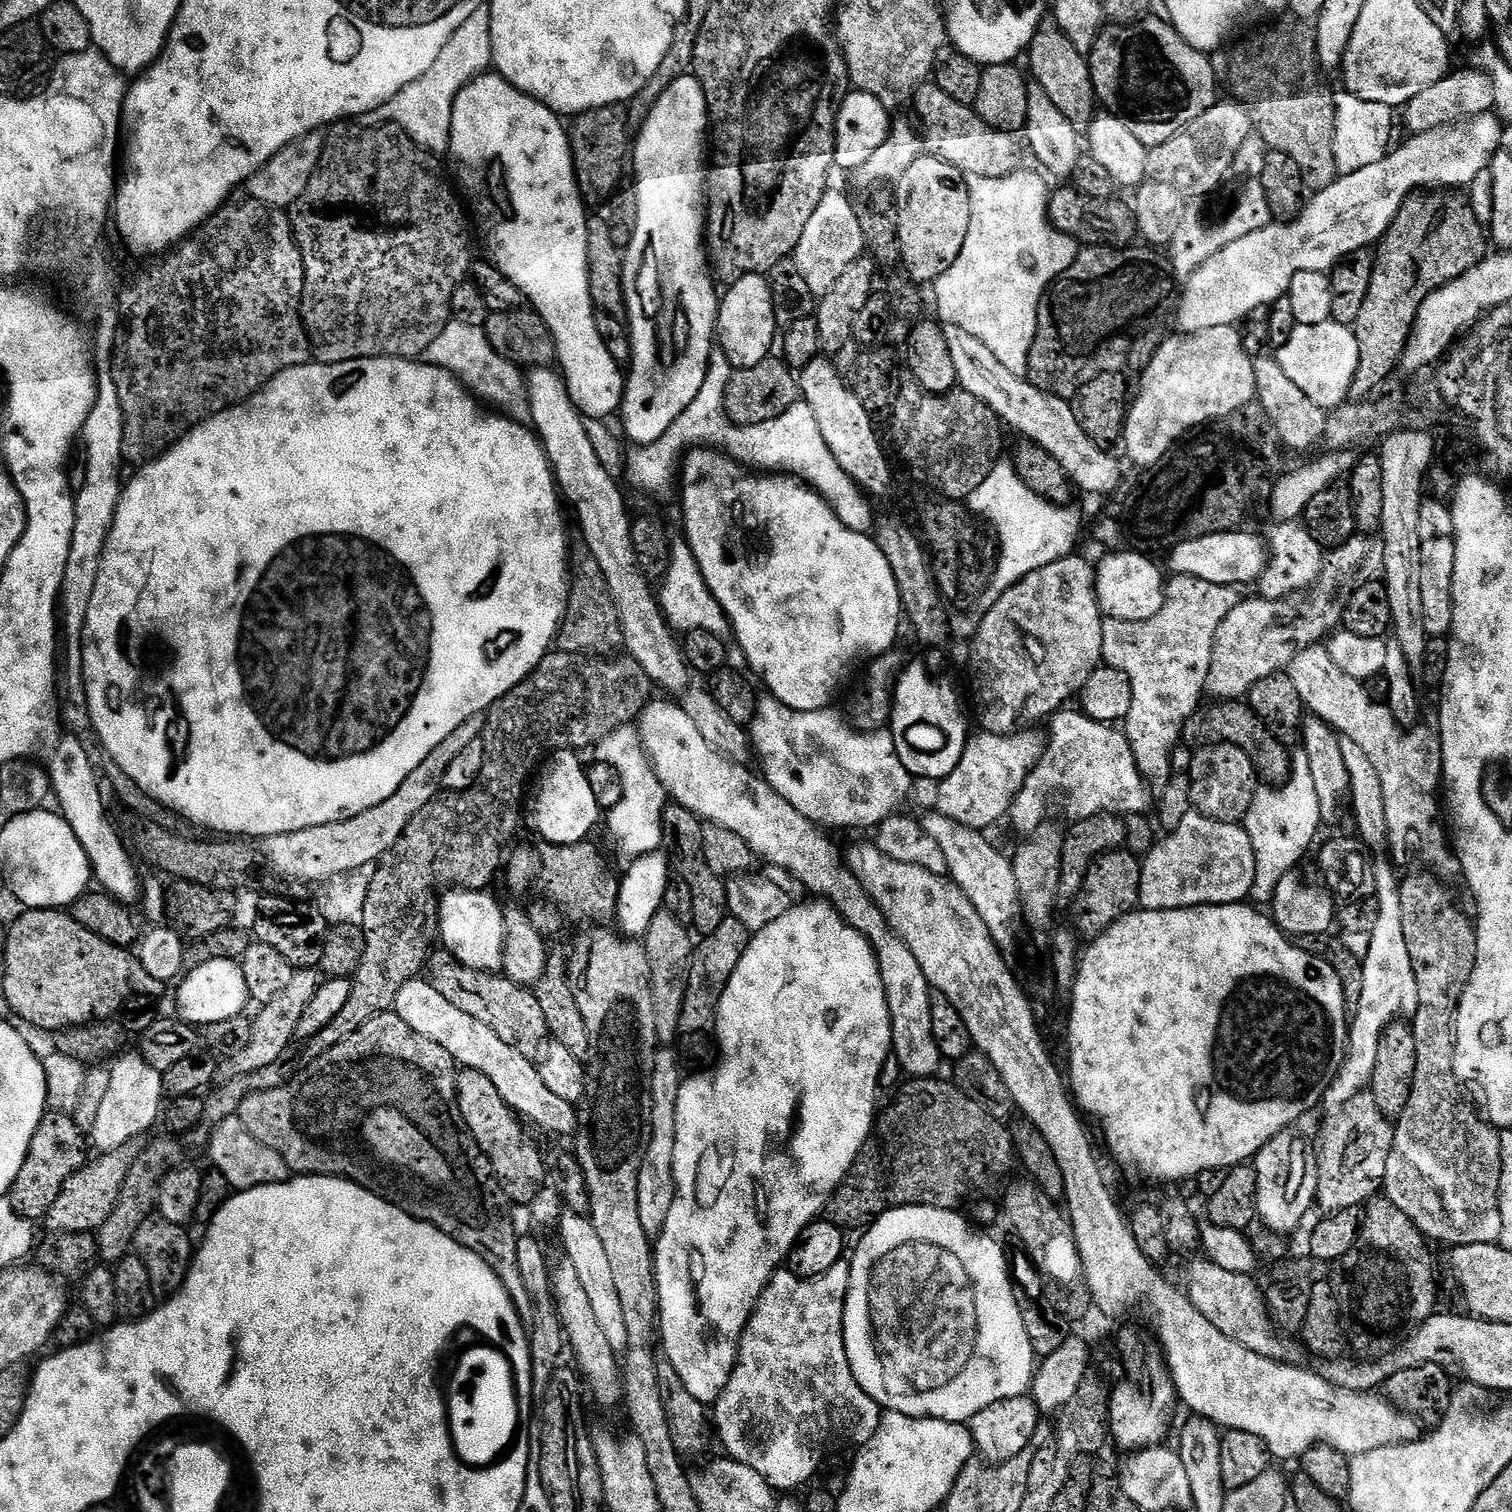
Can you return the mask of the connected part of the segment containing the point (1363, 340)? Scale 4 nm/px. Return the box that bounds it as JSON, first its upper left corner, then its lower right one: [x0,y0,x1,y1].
[1354,198,1488,393]

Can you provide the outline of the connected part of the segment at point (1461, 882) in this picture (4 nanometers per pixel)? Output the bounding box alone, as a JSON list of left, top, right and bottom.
[1286,644,1477,1025]

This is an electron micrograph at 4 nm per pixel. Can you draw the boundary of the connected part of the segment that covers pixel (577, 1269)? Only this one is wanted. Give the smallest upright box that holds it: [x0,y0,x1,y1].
[560,1210,627,1342]

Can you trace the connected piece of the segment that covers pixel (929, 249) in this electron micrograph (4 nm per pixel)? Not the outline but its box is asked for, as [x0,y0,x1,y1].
[900,158,968,285]

